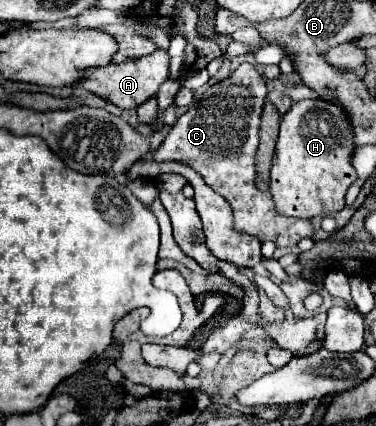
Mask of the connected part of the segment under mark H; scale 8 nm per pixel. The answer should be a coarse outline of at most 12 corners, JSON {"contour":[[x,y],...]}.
{"contour":[[342,108],[282,116],[270,194],[282,216],[344,208],[356,182]]}

